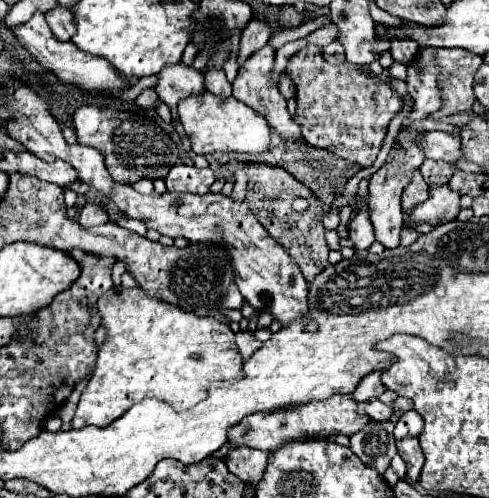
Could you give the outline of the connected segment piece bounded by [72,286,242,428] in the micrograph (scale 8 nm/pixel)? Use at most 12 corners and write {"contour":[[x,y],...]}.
{"contour":[[114,286],[72,428],[242,376],[228,324]]}

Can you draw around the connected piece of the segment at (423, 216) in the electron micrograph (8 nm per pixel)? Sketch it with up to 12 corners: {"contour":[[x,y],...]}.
{"contour":[[432,186],[430,198],[404,220],[440,226],[460,212],[460,194]]}

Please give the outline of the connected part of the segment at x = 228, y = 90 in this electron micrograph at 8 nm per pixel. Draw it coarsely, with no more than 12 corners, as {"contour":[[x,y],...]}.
{"contour":[[206,68],[204,86],[222,98],[232,96],[224,70]]}

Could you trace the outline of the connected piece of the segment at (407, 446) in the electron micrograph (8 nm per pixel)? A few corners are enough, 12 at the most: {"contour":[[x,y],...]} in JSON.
{"contour":[[418,438],[396,442],[408,466],[406,476],[416,482],[424,466]]}

